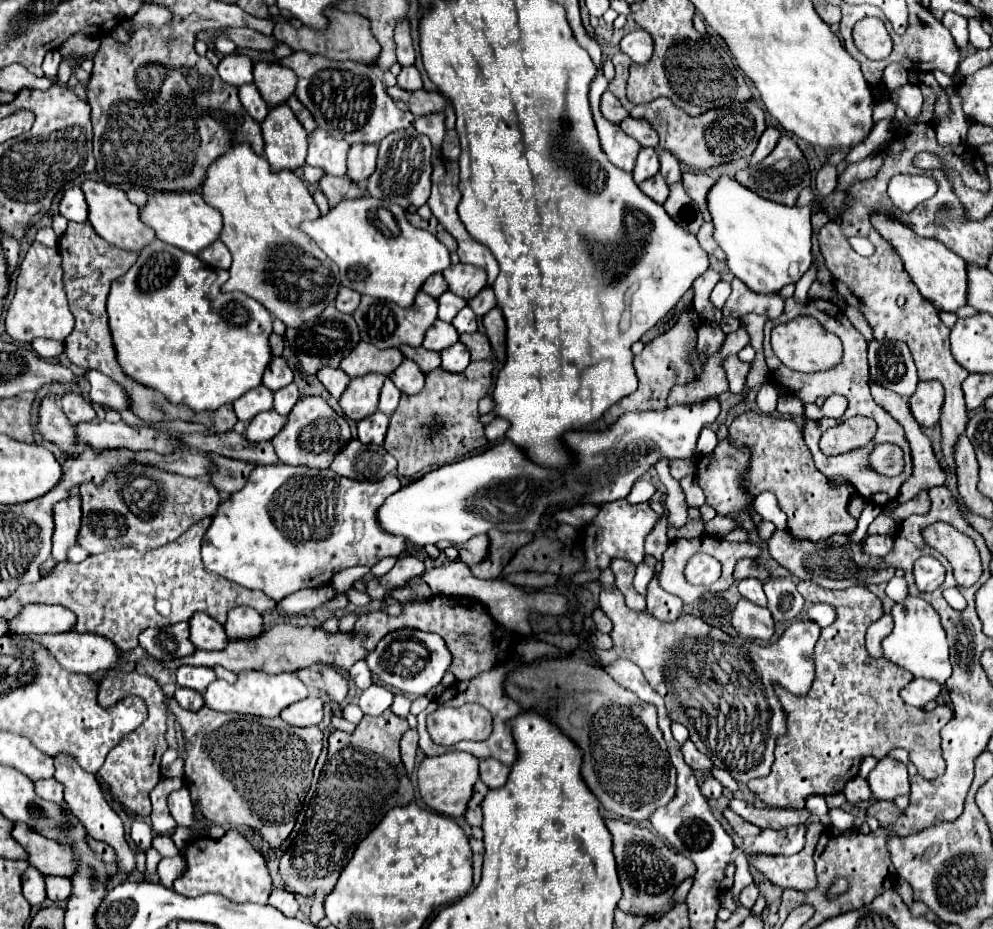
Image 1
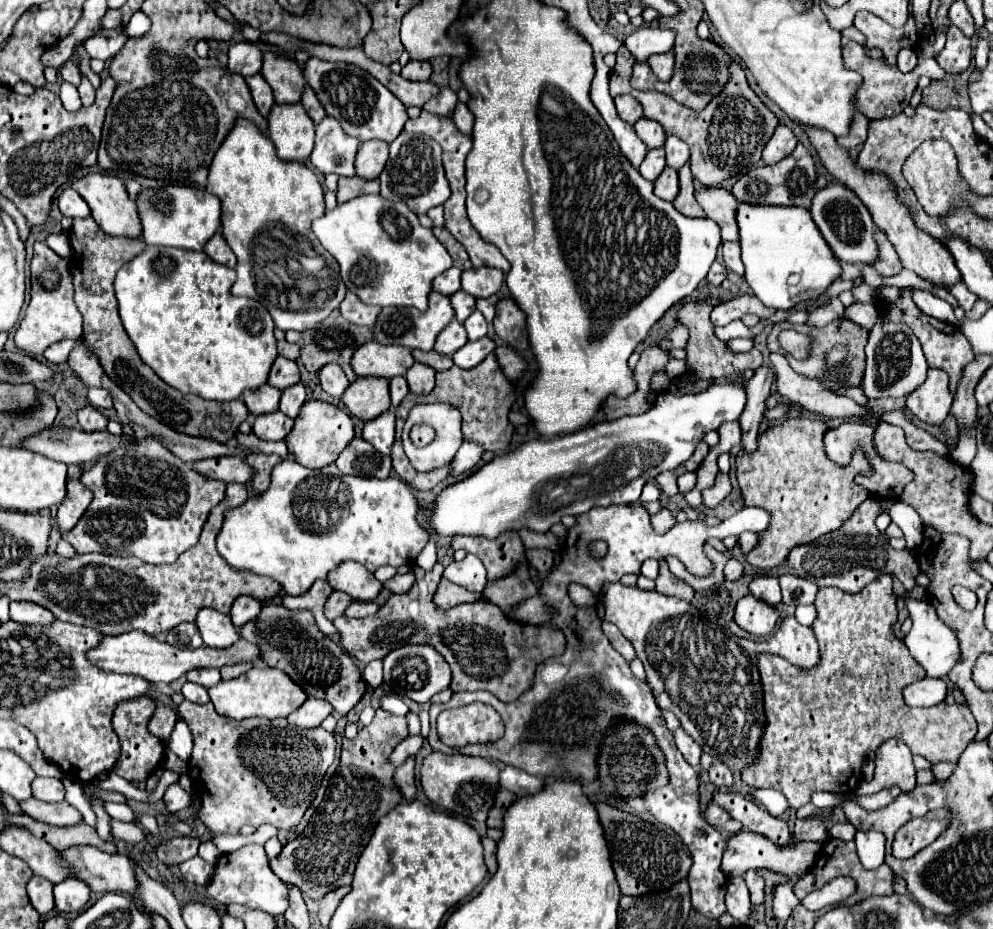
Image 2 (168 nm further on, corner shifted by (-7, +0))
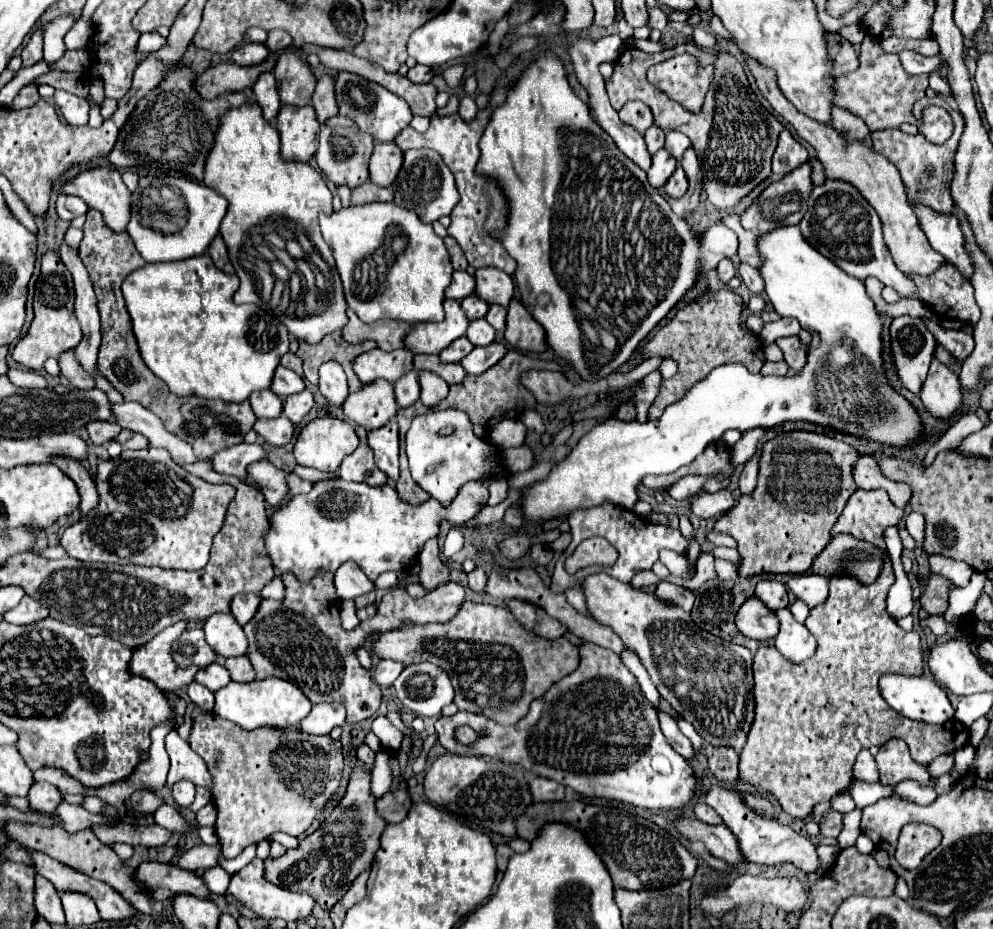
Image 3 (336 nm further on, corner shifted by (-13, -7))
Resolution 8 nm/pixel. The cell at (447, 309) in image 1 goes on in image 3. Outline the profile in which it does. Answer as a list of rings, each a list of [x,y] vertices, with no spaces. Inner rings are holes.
[[[471,294],[471,296],[467,296],[467,298],[461,300],[461,308],[463,308],[467,320],[477,320],[477,318],[483,318],[487,314],[489,304],[483,302],[483,300],[479,300],[475,294]]]

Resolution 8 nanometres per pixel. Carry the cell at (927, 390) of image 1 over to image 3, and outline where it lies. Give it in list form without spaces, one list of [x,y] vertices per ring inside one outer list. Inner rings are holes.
[[[933,360],[919,396],[923,400],[925,410],[933,418],[951,418],[961,406],[961,386],[957,374],[951,372],[945,364]]]

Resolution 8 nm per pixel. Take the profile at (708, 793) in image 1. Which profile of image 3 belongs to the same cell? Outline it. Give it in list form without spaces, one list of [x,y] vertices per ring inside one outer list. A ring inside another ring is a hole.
[[[713,748],[709,754],[709,770],[721,784],[735,784],[739,780],[739,754],[733,748]]]

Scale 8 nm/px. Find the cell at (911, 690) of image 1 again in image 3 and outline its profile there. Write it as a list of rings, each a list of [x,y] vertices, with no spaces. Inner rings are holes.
[[[885,674],[885,676],[881,676],[879,688],[881,688],[881,696],[887,700],[887,704],[891,708],[895,708],[901,716],[907,716],[911,720],[919,720],[919,722],[927,722],[927,724],[945,724],[945,720],[951,720],[955,714],[945,688],[941,688],[929,676]]]

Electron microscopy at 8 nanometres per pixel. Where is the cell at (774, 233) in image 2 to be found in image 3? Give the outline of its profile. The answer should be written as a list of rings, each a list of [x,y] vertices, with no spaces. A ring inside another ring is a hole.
[[[781,226],[773,228],[771,232],[765,232],[757,240],[757,250],[761,256],[759,274],[765,282],[765,294],[769,302],[773,304],[775,312],[779,316],[791,316],[797,318],[801,328],[819,334],[821,344],[831,348],[831,358],[807,358],[807,368],[803,368],[795,376],[761,376],[751,374],[741,364],[725,364],[721,368],[715,368],[707,378],[703,378],[699,384],[695,384],[683,400],[669,404],[661,418],[649,420],[649,422],[623,422],[617,418],[609,418],[601,424],[597,424],[591,432],[587,432],[579,444],[559,462],[553,462],[551,472],[545,480],[537,480],[521,490],[521,498],[517,500],[519,512],[523,516],[523,524],[539,526],[549,520],[561,520],[567,518],[569,512],[575,512],[579,508],[593,508],[601,506],[605,502],[611,502],[613,506],[633,510],[633,506],[639,502],[637,488],[643,482],[645,476],[663,476],[673,474],[681,466],[691,464],[709,442],[715,442],[723,436],[725,430],[749,430],[757,426],[775,428],[789,420],[807,420],[821,426],[833,426],[839,430],[847,430],[851,434],[867,436],[871,440],[877,440],[887,446],[907,446],[909,442],[917,440],[921,436],[921,422],[915,412],[915,408],[901,398],[893,388],[889,388],[883,366],[881,366],[881,318],[875,312],[875,304],[865,294],[865,286],[861,280],[845,274],[837,264],[833,264],[829,258],[819,254],[815,246],[811,246],[805,236],[801,234],[799,226]],[[859,358],[859,364],[867,364],[871,368],[871,376],[863,370],[863,374],[857,372],[855,360]]]

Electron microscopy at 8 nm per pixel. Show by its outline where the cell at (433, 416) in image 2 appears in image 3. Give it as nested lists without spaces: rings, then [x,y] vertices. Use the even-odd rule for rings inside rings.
[[[435,410],[413,418],[413,424],[405,438],[407,456],[409,456],[409,470],[413,480],[431,494],[431,498],[439,500],[443,506],[449,506],[451,500],[457,496],[457,490],[469,480],[481,480],[493,474],[503,474],[505,464],[501,462],[501,454],[495,446],[485,444],[483,438],[477,438],[473,432],[473,424],[461,410]],[[451,426],[453,434],[441,436],[439,430]],[[429,466],[431,472],[427,470]]]

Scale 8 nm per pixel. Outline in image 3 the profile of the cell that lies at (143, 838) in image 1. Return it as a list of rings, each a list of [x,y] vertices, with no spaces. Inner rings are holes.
[[[87,796],[85,802],[83,802],[83,808],[89,810],[91,814],[101,814],[103,808],[105,808],[105,802],[101,798],[97,798],[97,796]]]

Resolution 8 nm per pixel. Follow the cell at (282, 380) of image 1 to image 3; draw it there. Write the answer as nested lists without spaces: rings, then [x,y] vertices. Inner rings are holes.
[[[279,366],[275,370],[275,376],[273,376],[273,382],[271,382],[271,390],[279,396],[279,398],[287,398],[291,394],[297,394],[305,388],[305,382],[299,374],[295,374],[293,370],[285,368],[285,366]]]

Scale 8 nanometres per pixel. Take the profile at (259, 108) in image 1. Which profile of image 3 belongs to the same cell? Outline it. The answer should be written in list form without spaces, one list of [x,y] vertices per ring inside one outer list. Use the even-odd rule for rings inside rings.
[[[261,72],[257,82],[253,84],[253,94],[255,94],[255,100],[257,104],[261,106],[263,110],[263,116],[269,124],[275,124],[275,116],[281,108],[281,100],[277,96],[277,86],[275,86],[275,76],[273,72]]]

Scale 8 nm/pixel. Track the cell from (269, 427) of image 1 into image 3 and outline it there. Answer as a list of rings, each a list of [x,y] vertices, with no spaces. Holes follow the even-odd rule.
[[[285,416],[273,420],[257,420],[253,430],[259,434],[263,442],[271,446],[285,446],[295,436],[295,426],[289,420],[285,420]]]

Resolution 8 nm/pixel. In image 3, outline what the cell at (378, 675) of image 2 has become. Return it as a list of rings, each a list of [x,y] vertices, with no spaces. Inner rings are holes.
[[[381,660],[375,670],[373,670],[373,680],[383,686],[383,688],[389,688],[393,684],[393,680],[401,674],[401,668],[405,668],[403,664],[397,664],[393,660]]]

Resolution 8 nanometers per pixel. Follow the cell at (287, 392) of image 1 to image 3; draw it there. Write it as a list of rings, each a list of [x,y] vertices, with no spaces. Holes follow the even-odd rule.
[[[303,390],[299,394],[285,398],[283,414],[297,426],[303,420],[303,416],[311,410],[311,406],[313,406],[313,394],[309,390]]]

